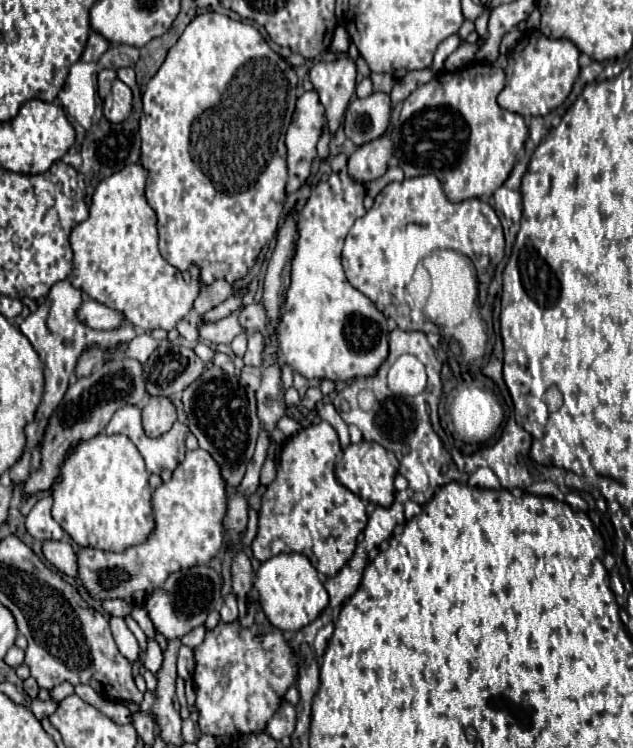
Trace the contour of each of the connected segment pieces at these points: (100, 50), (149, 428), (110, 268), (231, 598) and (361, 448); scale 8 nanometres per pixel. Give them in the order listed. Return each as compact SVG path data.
M91 33L89 35L89 41L87 41L87 47L85 47L85 51L83 51L83 61L99 61L99 57L107 51L107 47L109 47L109 41L103 37L103 35L99 35L99 33Z
M149 399L147 407L143 409L143 429L149 437L165 435L171 425L177 421L175 407L169 399Z
M135 163L113 173L97 185L93 193L93 203L89 207L89 217L83 223L79 223L69 237L75 255L69 281L87 297L107 305L109 309L123 313L125 319L137 331L151 331L153 327L169 331L191 311L193 301L199 295L199 271L193 267L191 283L187 285L181 273L161 257L157 247L157 217L145 199L145 177L145 169L139 163Z
M227 595L223 599L223 607L221 607L221 621L223 623L235 623L239 619L239 613L237 613L237 599L235 595Z
M361 441L361 443L351 443L343 451L343 457L335 465L335 475L341 485L345 485L355 495L359 495L363 501L389 507L393 503L393 493L395 493L393 479L397 475L397 469L399 469L399 461L393 455L393 451L387 451L375 441Z

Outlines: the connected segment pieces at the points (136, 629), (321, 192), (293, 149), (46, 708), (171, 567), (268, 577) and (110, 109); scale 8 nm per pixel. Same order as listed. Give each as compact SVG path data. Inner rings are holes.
M125 619L125 623L127 623L127 627L133 631L133 635L137 637L137 641L139 641L139 645L141 645L139 659L141 659L141 663L145 663L145 655L147 655L147 637L145 637L145 633L141 631L141 627L139 627L133 619Z
M331 173L327 181L317 183L307 199L305 207L299 213L299 241L291 267L291 287L287 291L285 315L277 327L279 347L285 363L299 371L303 377L311 379L331 379L331 381L349 381L359 375L375 375L379 365L387 357L387 319L377 307L347 281L341 267L343 241L353 227L357 217L363 217L365 207L365 187L361 181L353 181L347 173Z
M307 91L297 99L297 109L287 131L287 191L293 193L307 183L311 163L317 155L317 139L325 121L325 109L315 91Z
M38 699L32 701L30 704L31 711L39 721L42 721L44 717L53 714L57 707L58 704L52 701L40 701Z
M201 449L187 451L185 459L173 471L173 477L167 483L161 483L153 491L151 501L153 501L155 529L143 543L131 545L121 553L101 551L101 549L91 549L91 547L83 547L81 551L77 551L77 573L79 573L77 579L83 583L83 587L87 589L87 593L93 599L97 599L97 601L123 599L127 603L137 603L139 599L143 599L143 593L147 599L157 587L161 587L171 573L191 569L195 565L205 565L221 549L221 545L223 545L221 519L225 515L225 483L221 483L221 473L217 471L217 463L213 463L213 457L207 451L201 451ZM111 567L127 571L131 575L131 579L129 581L115 581L115 585L113 585L113 579L109 573Z
M281 553L265 561L257 571L253 587L257 591L257 599L267 619L285 633L295 633L301 627L309 625L329 603L329 595L321 585L315 567L309 563L305 555L297 553Z
M115 81L111 93L105 97L105 117L111 123L121 123L131 113L131 89L123 81Z

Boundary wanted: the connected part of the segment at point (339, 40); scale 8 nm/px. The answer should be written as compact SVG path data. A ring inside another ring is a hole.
M339 23L337 31L335 31L335 37L333 37L331 49L337 51L337 53L345 53L345 51L349 49L349 33L347 33L347 29L345 29L343 23Z

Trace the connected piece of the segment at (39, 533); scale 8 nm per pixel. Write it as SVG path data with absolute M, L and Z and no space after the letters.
M43 497L35 503L35 507L31 509L31 513L27 515L27 531L31 537L35 537L37 541L47 541L47 539L63 539L65 531L61 529L61 525L51 517L51 497Z

